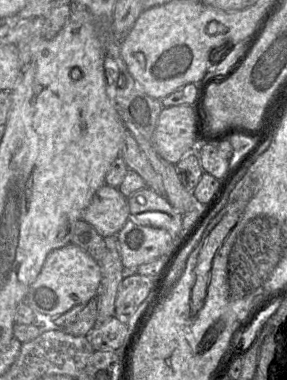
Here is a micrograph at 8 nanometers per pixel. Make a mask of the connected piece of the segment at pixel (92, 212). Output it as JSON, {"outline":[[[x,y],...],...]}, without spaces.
{"outline":[[[104,184],[94,194],[83,219],[102,237],[116,236],[129,219],[128,198],[118,188]]]}

